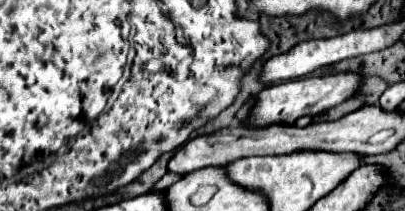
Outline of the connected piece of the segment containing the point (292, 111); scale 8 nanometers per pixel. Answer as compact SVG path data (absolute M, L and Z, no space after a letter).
M335 73L335 75L325 75L325 77L303 77L279 85L265 87L257 95L257 105L249 115L247 125L249 127L269 127L275 123L281 125L293 125L299 117L303 115L317 115L321 111L331 109L333 105L339 105L341 101L353 97L363 83L361 73Z

